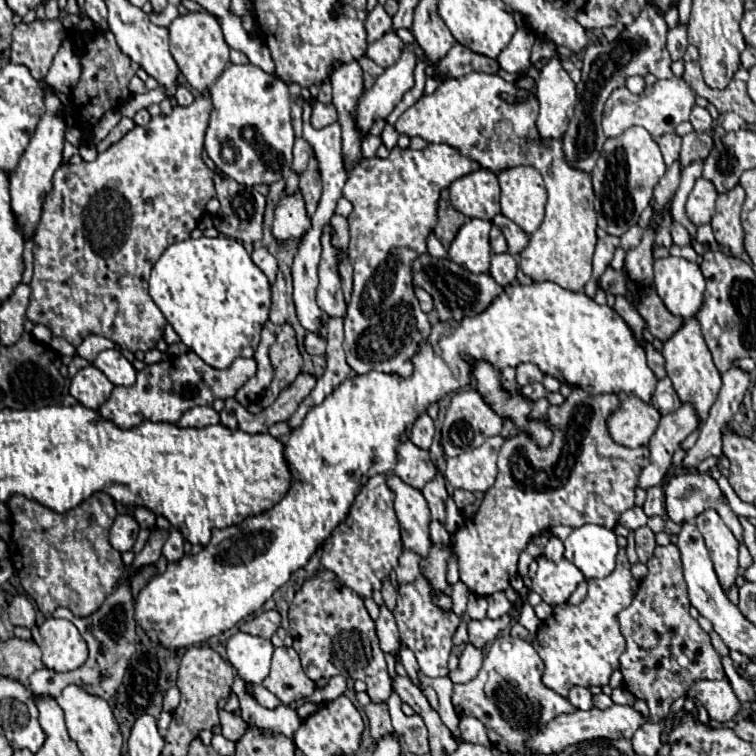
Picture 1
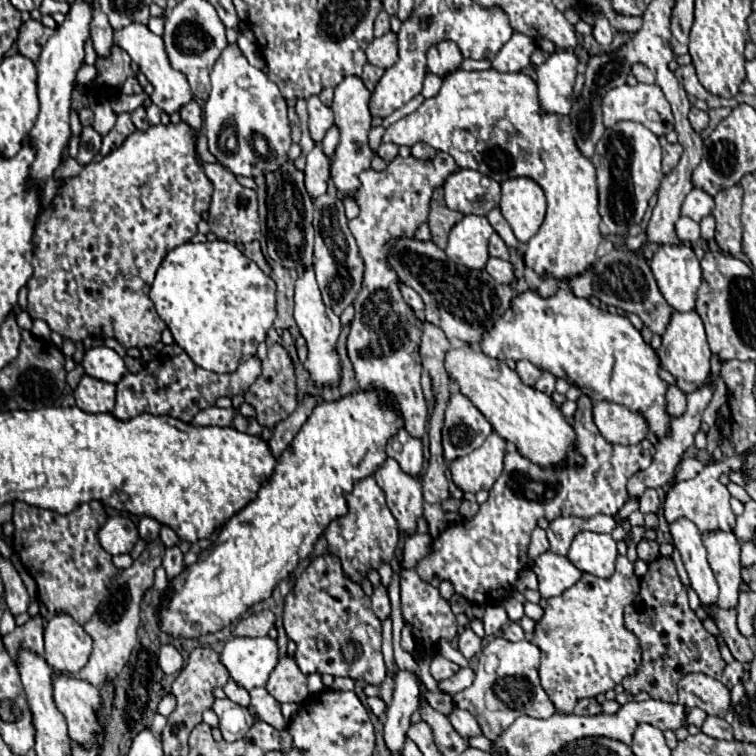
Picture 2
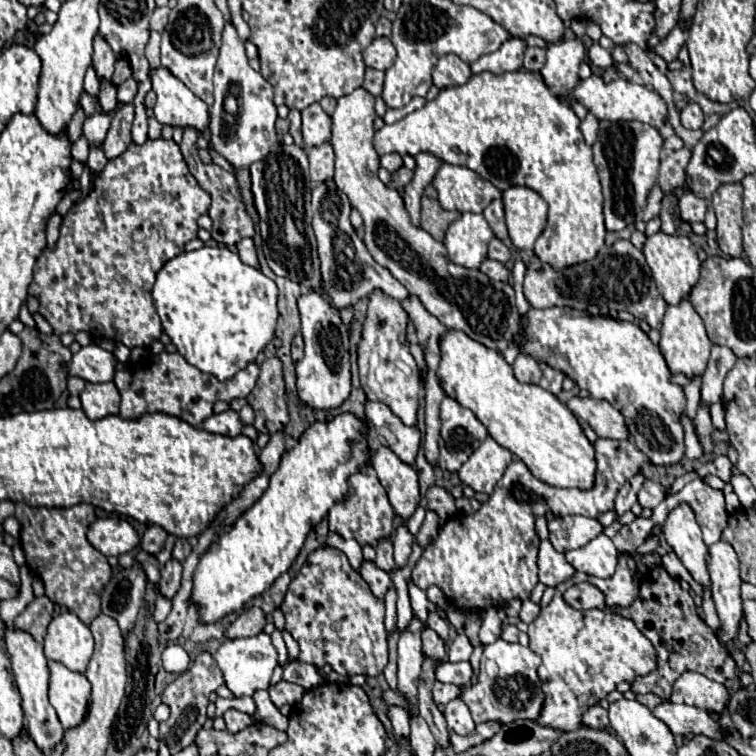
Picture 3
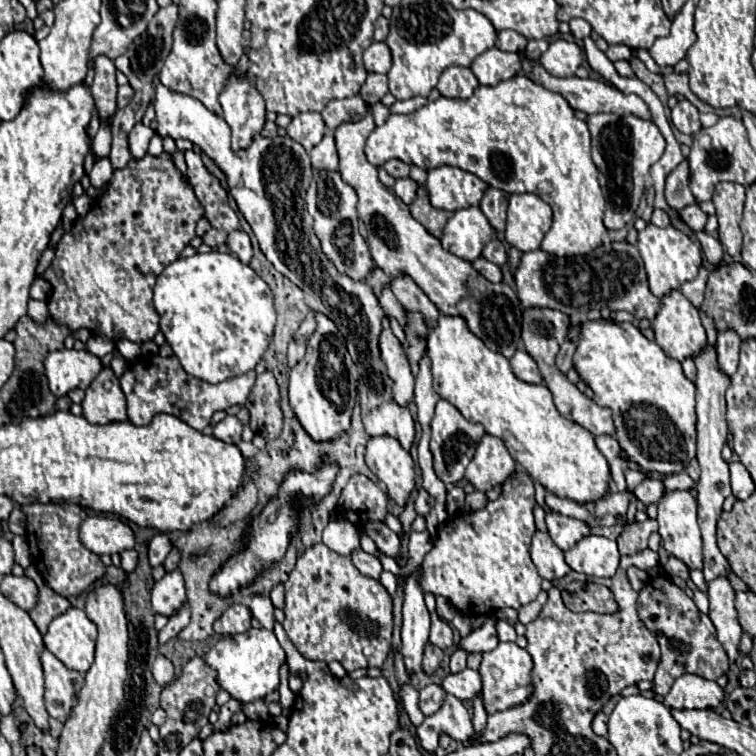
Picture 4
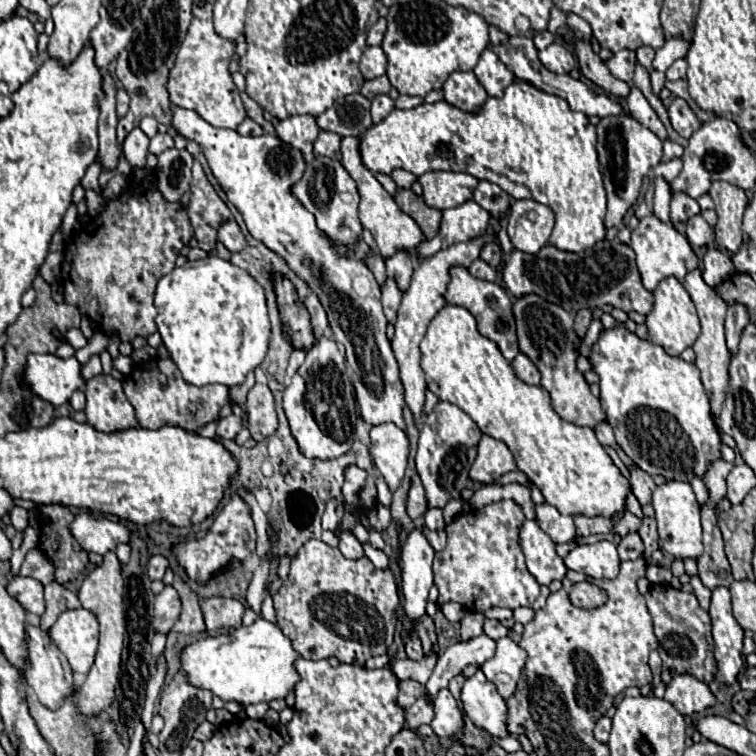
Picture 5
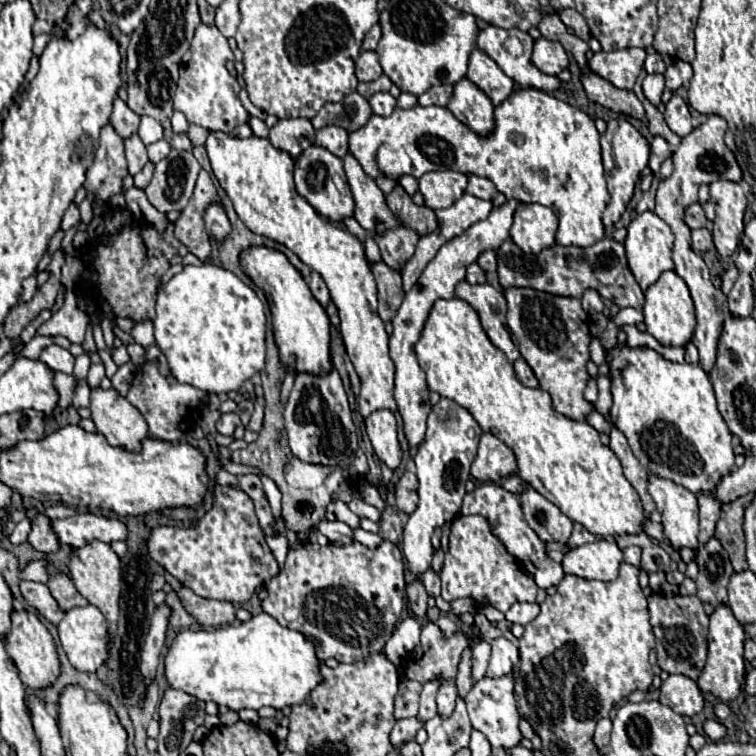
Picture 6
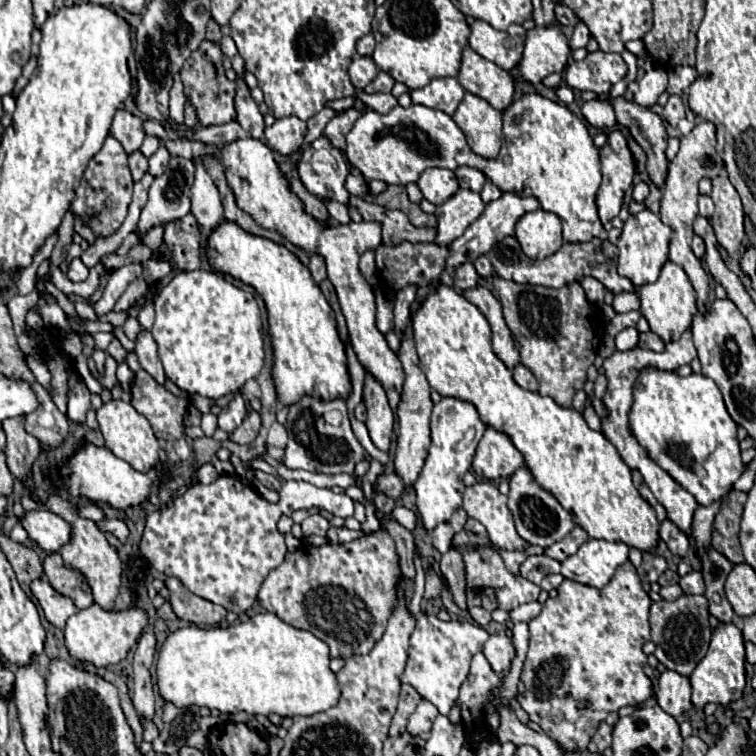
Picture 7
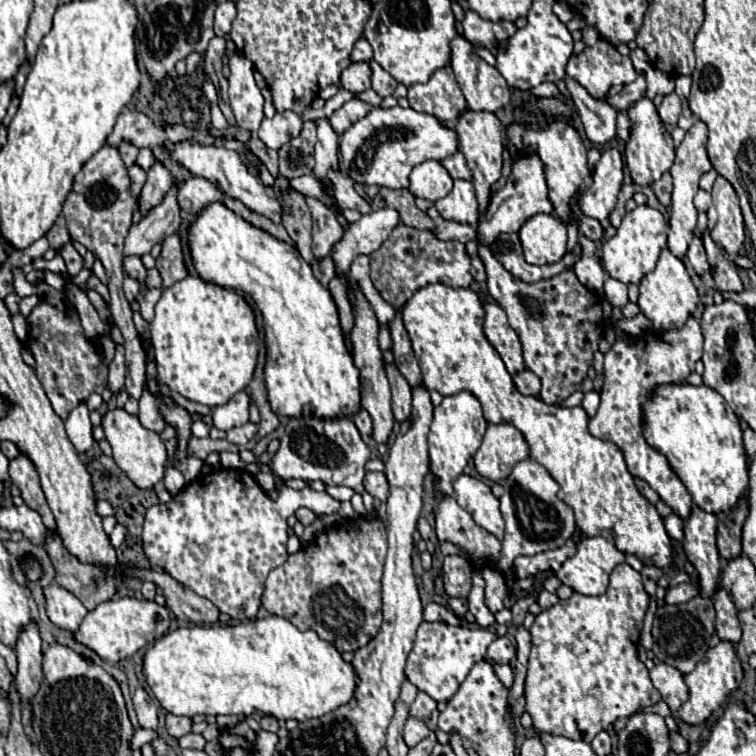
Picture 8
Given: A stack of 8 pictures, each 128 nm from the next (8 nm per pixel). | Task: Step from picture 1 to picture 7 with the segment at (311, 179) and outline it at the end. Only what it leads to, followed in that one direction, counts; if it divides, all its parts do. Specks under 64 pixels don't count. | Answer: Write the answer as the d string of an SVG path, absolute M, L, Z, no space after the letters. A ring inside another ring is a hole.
M346 108L342 110L340 114L336 114L328 124L326 124L326 130L324 134L330 138L330 142L338 148L338 150L344 150L344 136L346 132L352 128L352 124L362 116L360 110L356 108Z

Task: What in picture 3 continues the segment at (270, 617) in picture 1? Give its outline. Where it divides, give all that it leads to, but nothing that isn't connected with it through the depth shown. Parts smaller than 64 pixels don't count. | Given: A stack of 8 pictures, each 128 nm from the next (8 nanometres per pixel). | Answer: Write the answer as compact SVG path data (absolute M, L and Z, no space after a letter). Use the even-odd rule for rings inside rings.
M248 606L246 610L240 610L236 620L226 628L228 638L242 638L242 636L254 636L258 634L266 624L266 614L258 606Z

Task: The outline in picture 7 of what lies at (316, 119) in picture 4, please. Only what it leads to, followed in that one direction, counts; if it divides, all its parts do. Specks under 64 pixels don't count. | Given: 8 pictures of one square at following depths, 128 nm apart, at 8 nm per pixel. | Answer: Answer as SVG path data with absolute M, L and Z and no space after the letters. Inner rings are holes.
M296 116L278 118L272 126L264 128L266 144L280 154L294 152L294 148L302 144L304 134L306 134L306 122L298 120Z

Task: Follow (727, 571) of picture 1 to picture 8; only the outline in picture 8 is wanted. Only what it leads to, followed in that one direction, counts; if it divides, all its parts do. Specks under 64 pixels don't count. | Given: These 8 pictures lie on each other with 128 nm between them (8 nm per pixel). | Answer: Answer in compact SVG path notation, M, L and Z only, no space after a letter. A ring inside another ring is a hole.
M720 642L718 646L710 648L706 652L704 660L700 660L696 664L696 668L684 676L690 698L678 708L678 712L676 712L678 718L686 724L704 724L712 716L712 712L722 708L722 702L726 702L728 694L738 686L736 674L738 674L738 658L736 658L734 646L730 642ZM732 660L734 660L734 664L732 664Z

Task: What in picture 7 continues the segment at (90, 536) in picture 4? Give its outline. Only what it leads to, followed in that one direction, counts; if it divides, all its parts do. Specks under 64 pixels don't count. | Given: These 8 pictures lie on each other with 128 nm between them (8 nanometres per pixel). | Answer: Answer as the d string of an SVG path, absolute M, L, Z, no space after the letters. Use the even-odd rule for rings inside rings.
M44 508L24 512L18 520L26 528L32 544L40 546L46 552L56 552L70 540L70 524ZM102 520L102 522L98 522L98 526L100 526L100 530L108 530L108 532L112 532L120 542L126 542L126 538L128 538L128 526L122 522L122 520Z

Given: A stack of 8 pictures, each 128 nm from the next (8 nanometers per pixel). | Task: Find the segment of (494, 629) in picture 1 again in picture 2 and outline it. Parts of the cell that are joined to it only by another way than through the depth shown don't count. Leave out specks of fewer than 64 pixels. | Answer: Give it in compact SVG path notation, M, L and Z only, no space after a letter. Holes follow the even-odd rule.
M466 628L460 636L458 636L458 650L462 652L464 658L472 658L482 650L482 640L472 632L472 628Z

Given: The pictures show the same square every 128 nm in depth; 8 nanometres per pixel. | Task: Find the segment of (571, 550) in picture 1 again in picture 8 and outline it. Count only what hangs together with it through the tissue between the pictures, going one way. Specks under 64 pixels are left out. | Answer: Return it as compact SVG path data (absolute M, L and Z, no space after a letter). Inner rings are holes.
M582 538L574 556L556 572L558 580L584 596L600 596L608 588L610 572L624 562L624 554L606 538Z

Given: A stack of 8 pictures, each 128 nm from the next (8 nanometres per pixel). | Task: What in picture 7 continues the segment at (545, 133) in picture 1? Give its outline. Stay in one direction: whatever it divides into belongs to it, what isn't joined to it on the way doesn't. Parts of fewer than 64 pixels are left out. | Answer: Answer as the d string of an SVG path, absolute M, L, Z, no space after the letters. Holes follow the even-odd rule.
M560 24L534 26L526 32L522 60L508 74L516 82L540 84L548 74L564 72L568 56L570 44Z

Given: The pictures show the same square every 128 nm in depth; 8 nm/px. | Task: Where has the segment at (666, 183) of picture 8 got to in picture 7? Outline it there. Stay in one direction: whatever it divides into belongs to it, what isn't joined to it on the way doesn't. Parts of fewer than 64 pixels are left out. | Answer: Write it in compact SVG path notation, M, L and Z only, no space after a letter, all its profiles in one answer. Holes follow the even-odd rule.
M624 98L614 100L616 120L622 128L630 132L630 136L642 146L646 152L646 170L656 188L662 188L668 174L668 158L666 158L666 126L664 120L650 112L648 108L628 102Z

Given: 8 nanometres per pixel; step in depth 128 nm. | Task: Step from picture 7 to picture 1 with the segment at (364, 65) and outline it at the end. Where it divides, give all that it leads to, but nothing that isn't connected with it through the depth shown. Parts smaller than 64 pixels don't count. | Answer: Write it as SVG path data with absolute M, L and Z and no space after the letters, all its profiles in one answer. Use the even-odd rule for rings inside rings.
M386 32L380 40L368 46L366 56L372 58L378 66L390 68L400 58L402 48L404 48L404 42L396 36L396 32Z

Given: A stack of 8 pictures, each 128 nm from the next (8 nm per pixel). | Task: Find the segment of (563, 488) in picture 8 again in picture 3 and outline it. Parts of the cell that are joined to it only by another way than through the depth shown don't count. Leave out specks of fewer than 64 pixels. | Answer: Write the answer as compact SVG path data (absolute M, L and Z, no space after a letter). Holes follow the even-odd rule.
M446 330L440 336L440 364L436 370L436 378L446 396L454 398L460 406L472 410L474 416L488 428L488 434L500 446L508 448L514 456L518 456L538 480L556 488L590 490L594 486L596 478L594 446L586 438L576 416L552 392L546 392L536 384L518 382L512 372L512 366L504 360L500 352L486 348L484 344L472 340L460 330Z

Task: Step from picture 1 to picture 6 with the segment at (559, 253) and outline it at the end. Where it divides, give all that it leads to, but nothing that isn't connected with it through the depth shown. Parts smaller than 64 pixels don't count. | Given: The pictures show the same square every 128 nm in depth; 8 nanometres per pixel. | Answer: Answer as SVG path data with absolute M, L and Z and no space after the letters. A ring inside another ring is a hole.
M524 88L514 92L508 100L496 106L494 118L496 128L492 136L480 138L462 122L458 122L448 108L442 106L426 106L426 108L414 106L408 110L394 108L394 112L388 118L372 114L362 128L350 132L350 154L362 164L364 172L372 178L380 174L396 180L404 174L420 178L422 174L432 170L456 170L464 174L484 176L492 180L494 186L506 198L514 198L526 204L538 202L542 206L552 208L560 220L560 228L556 232L556 244L584 248L594 244L596 240L602 240L604 238L602 212L610 196L606 192L604 168L600 158L600 134L596 132L594 120L586 112L536 88Z

